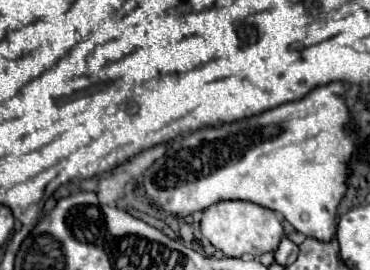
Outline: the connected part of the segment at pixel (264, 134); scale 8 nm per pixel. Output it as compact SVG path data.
M321 85L303 99L283 103L257 117L213 129L199 129L171 141L167 153L143 173L143 195L153 205L177 217L203 211L219 201L251 201L281 213L299 233L313 239L317 237L317 241L331 241L335 235L337 205L347 191L345 173L349 173L349 153L353 153L353 133L345 131L349 123L351 115L345 107L345 85Z

